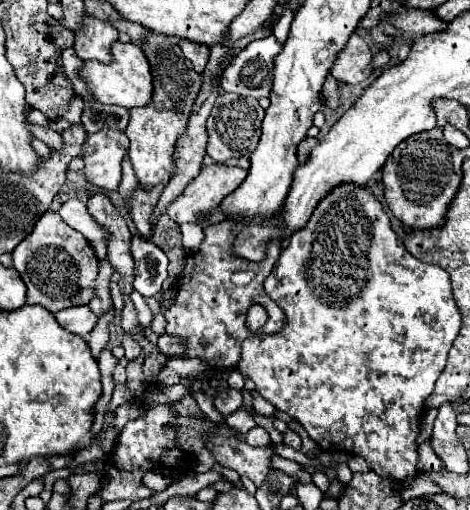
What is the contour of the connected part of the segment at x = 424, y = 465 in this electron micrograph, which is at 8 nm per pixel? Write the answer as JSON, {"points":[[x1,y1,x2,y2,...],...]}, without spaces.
{"points":[[430,441,422,443,420,455,418,455,418,471,444,471,442,461,436,457,436,453,430,447]]}

